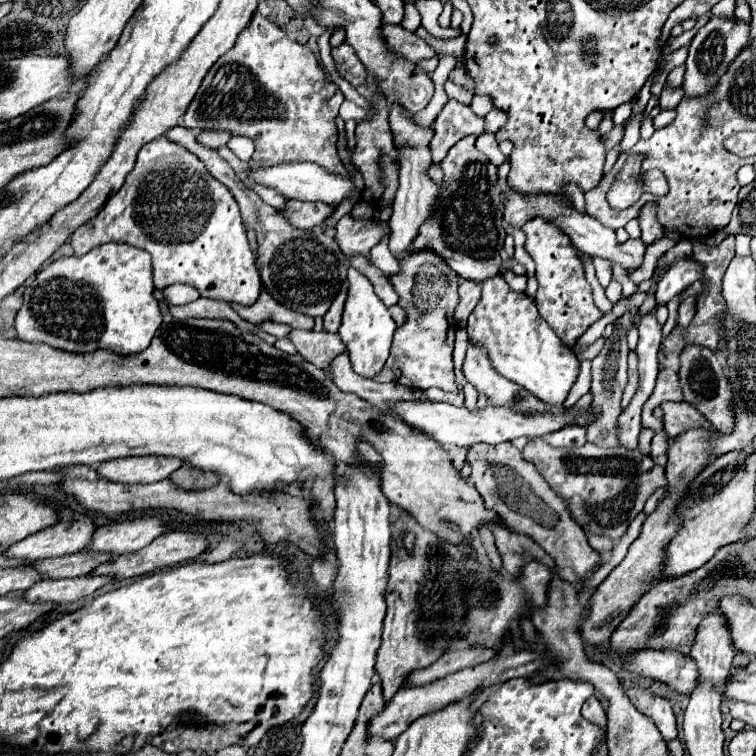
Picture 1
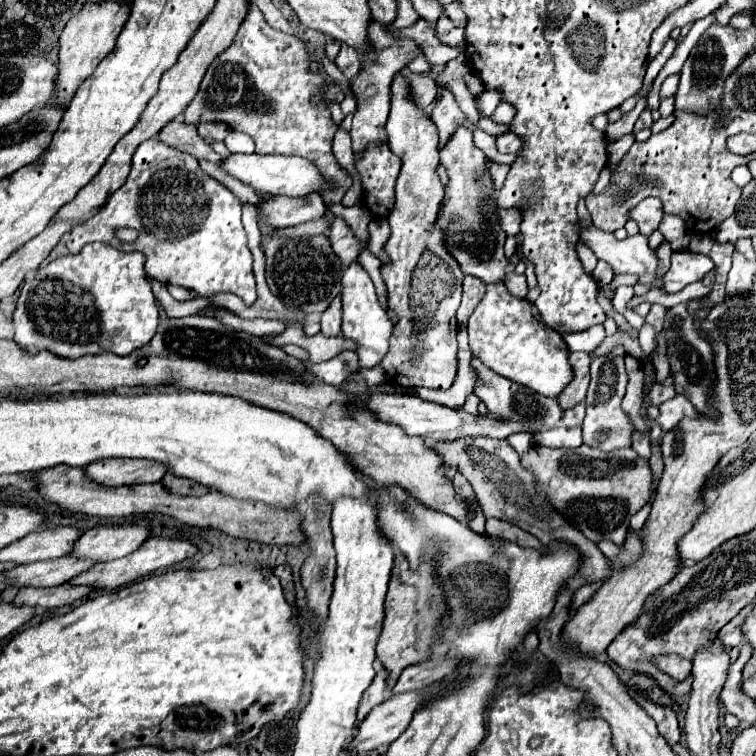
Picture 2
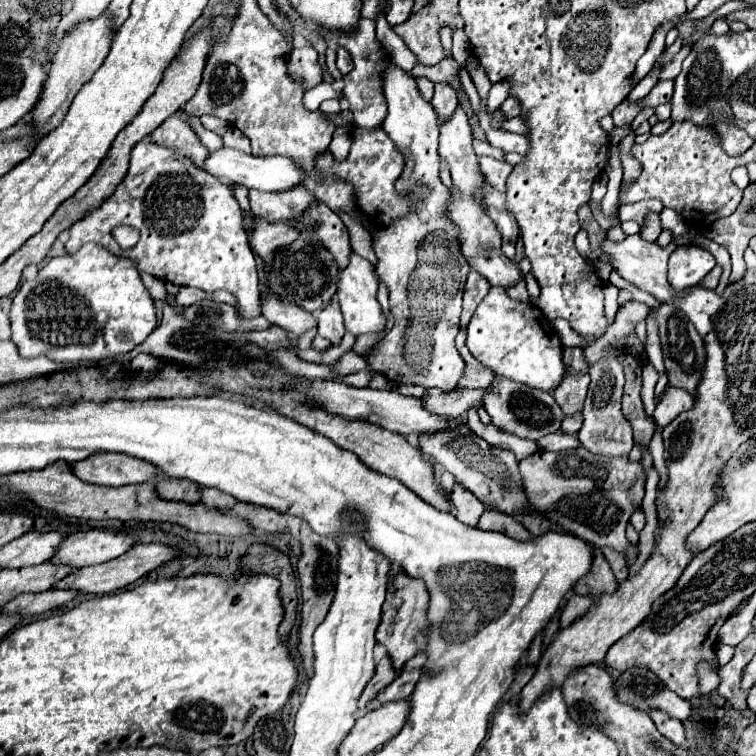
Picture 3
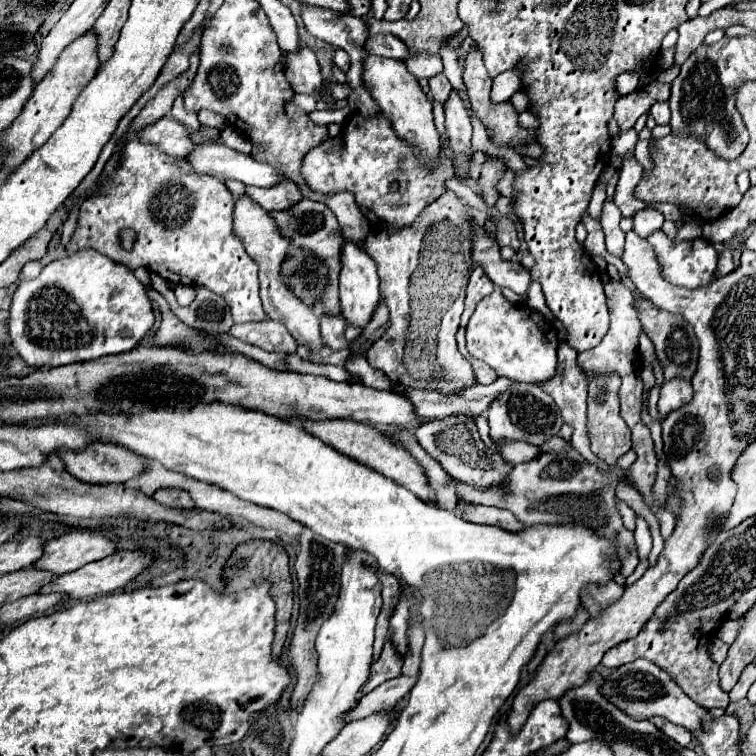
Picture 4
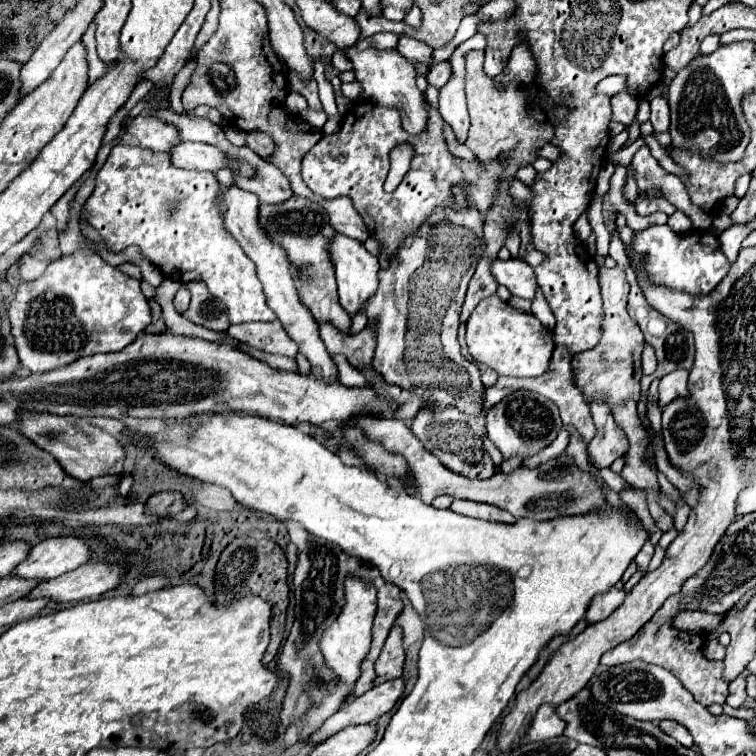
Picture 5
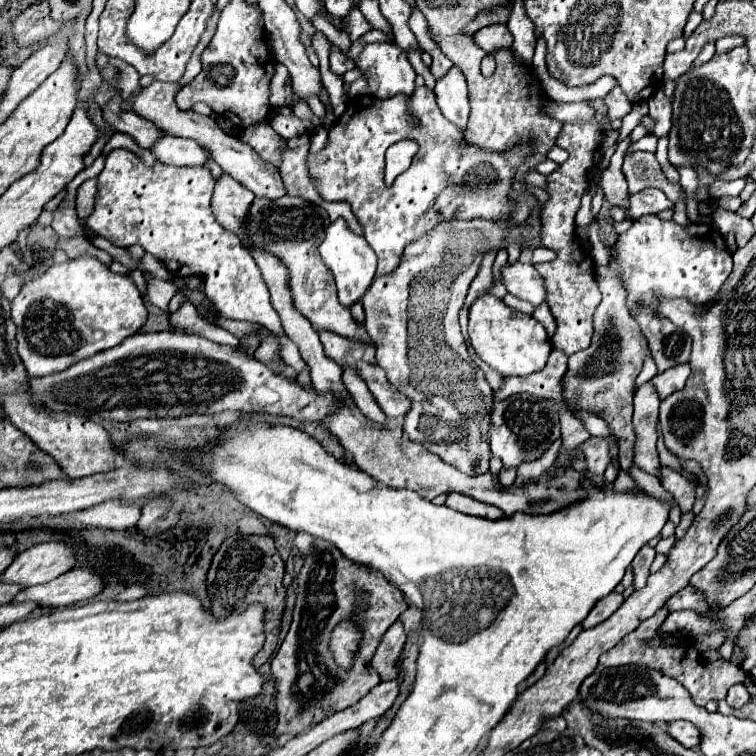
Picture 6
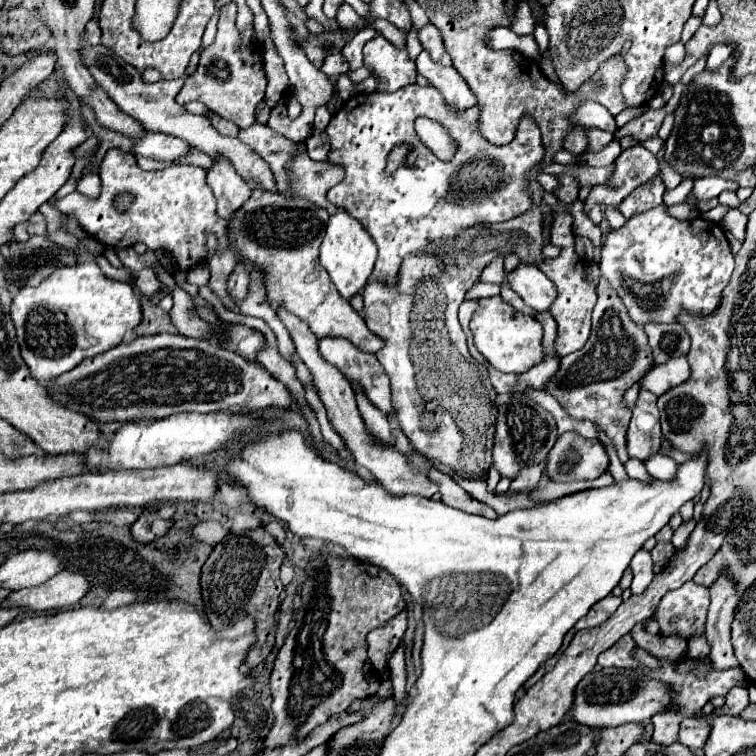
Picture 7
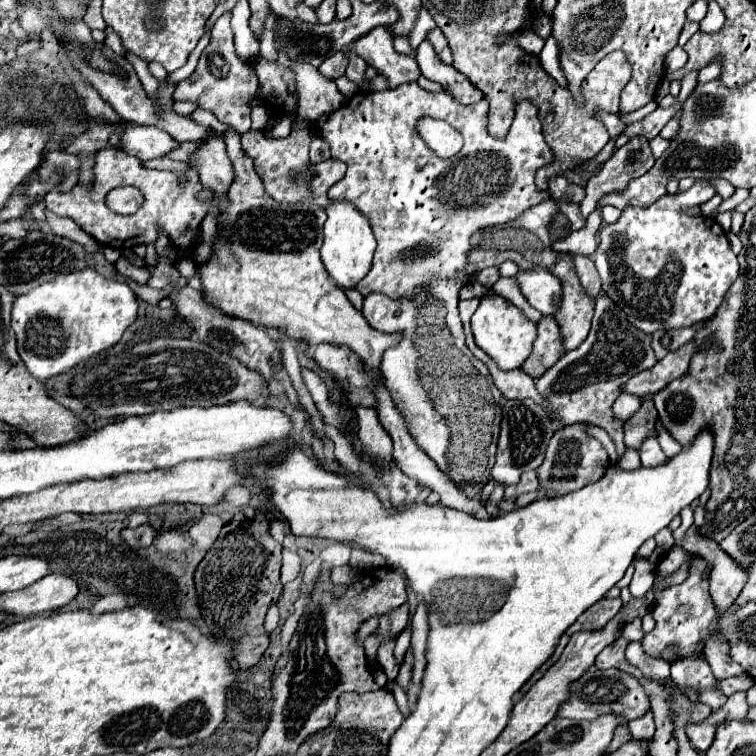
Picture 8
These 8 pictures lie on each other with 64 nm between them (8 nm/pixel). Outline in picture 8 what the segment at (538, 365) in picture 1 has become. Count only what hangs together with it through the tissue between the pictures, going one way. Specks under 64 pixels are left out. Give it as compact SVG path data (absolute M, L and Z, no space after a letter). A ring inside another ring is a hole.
M488 296L480 300L480 306L472 316L472 334L478 348L482 348L496 362L498 368L516 370L522 368L524 360L530 356L538 330L536 324L530 322L514 304L500 296Z

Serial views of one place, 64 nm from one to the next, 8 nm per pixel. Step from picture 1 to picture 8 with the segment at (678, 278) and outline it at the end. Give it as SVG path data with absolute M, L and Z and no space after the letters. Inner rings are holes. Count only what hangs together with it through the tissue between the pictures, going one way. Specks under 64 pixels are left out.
M696 180L694 186L682 194L666 194L662 198L658 199L658 202L654 202L652 206L648 208L626 208L620 216L620 220L616 224L608 224L600 230L600 246L594 254L594 262L596 262L596 268L600 272L600 278L602 278L602 290L612 298L616 300L616 304L620 304L620 308L626 312L630 324L634 324L636 328L640 328L642 332L650 334L654 332L656 328L684 328L684 326L692 326L696 322L702 322L702 320L708 320L714 316L714 312L718 310L718 306L722 304L732 280L736 280L736 274L738 274L738 260L736 260L736 254L732 252L730 248L730 242L722 230L722 226L714 220L714 218L706 218L706 216L686 216L682 214L684 208L688 206L696 206L696 204L702 204L702 202L708 202L712 196L716 194L716 188L708 182L708 180Z

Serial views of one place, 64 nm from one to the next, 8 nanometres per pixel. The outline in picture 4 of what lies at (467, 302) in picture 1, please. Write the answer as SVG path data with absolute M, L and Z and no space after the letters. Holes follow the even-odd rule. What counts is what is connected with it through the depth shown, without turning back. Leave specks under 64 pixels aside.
M476 266L470 274L470 280L468 280L468 288L466 288L466 308L462 312L462 326L468 324L476 304L488 296L490 292L494 290L494 284L490 282L490 278L484 274L484 270L480 266Z

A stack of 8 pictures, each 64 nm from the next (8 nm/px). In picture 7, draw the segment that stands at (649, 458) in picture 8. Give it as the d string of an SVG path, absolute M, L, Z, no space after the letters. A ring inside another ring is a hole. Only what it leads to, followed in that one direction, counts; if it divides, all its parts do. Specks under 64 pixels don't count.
M654 454L654 456L646 462L646 470L648 470L654 478L658 478L658 480L662 480L662 482L668 482L668 480L672 480L672 478L676 476L678 466L676 466L676 462L674 462L672 458Z

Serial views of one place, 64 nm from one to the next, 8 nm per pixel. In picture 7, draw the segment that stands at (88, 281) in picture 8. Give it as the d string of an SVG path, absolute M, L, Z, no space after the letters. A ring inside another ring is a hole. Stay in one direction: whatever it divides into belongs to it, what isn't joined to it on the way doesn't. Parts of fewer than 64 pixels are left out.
M78 260L74 266L56 268L48 278L42 280L40 286L24 286L12 300L12 312L10 312L16 332L18 332L18 344L20 354L30 368L32 378L36 378L40 384L44 380L52 380L68 368L74 368L84 358L98 356L100 352L106 352L108 348L114 348L122 342L124 334L128 330L134 330L142 320L142 308L140 308L140 296L128 282L118 282L100 270L100 266L94 260Z

